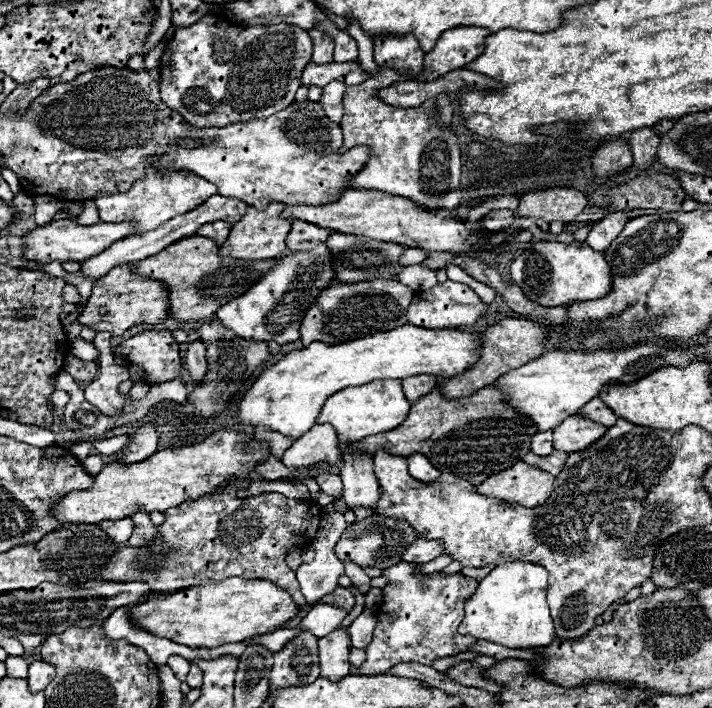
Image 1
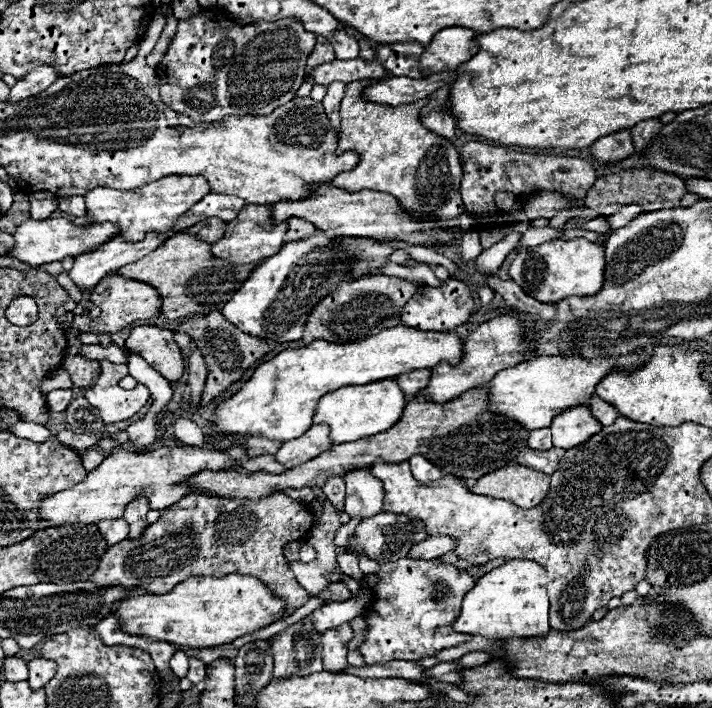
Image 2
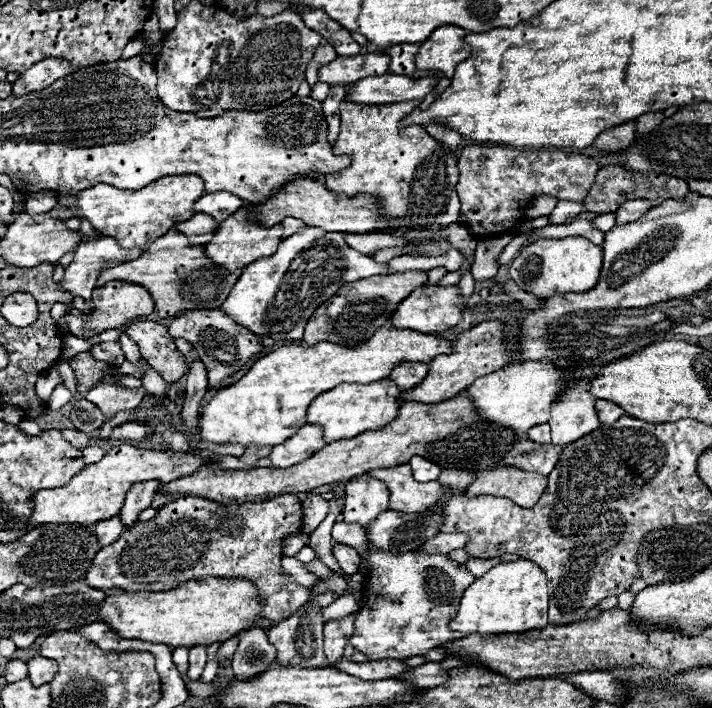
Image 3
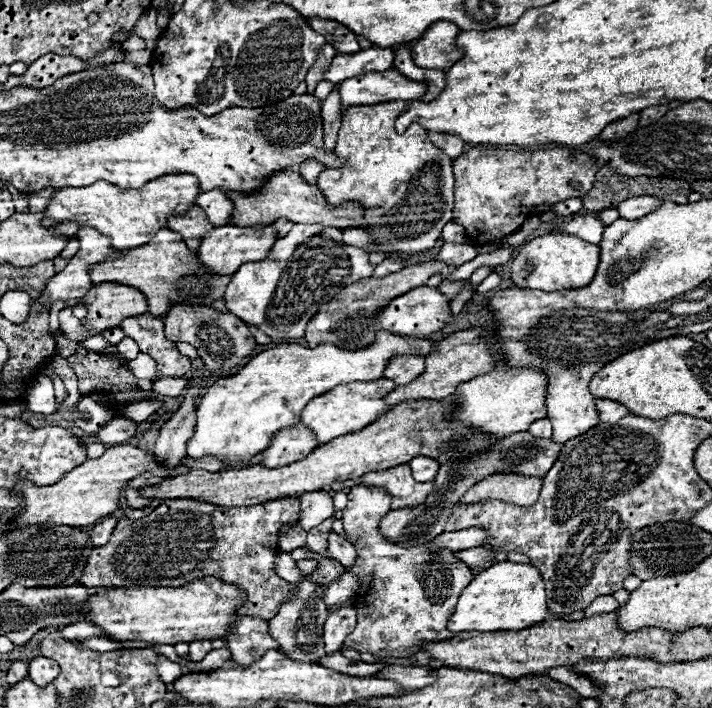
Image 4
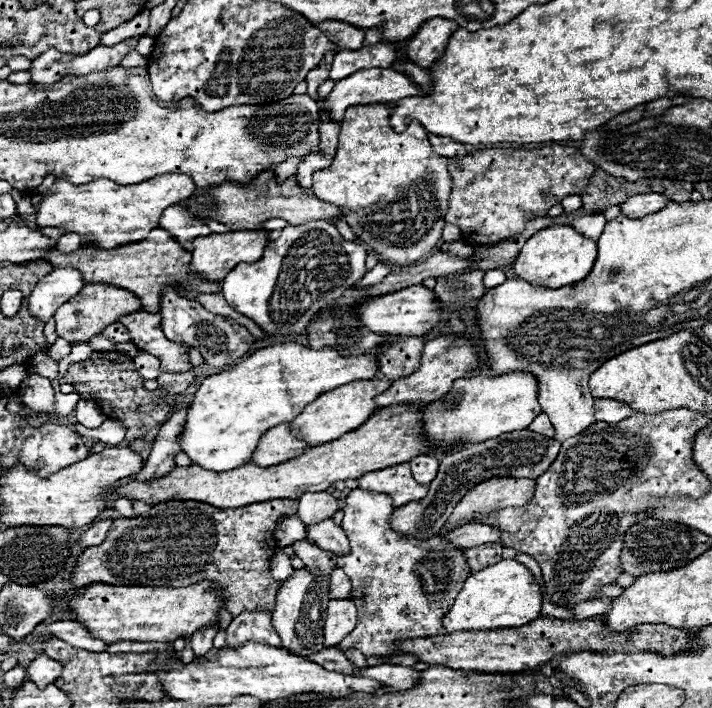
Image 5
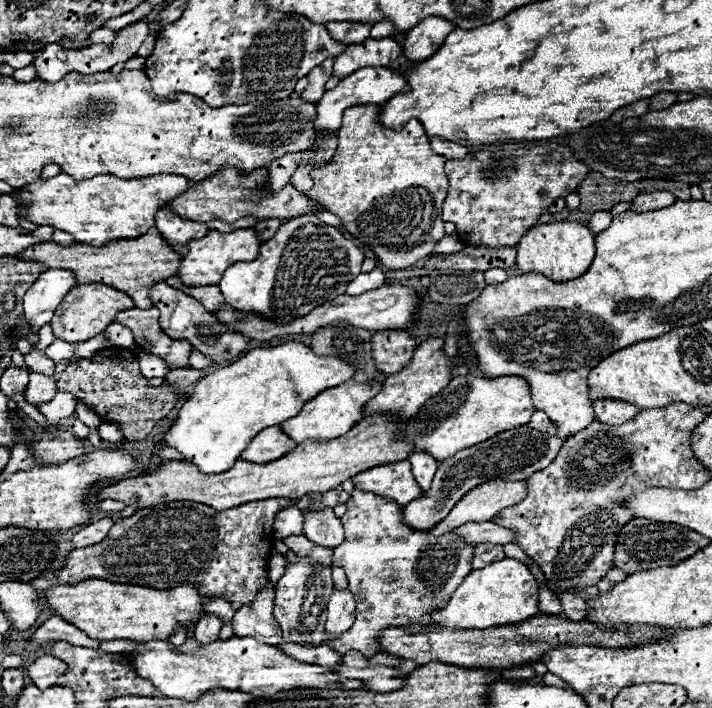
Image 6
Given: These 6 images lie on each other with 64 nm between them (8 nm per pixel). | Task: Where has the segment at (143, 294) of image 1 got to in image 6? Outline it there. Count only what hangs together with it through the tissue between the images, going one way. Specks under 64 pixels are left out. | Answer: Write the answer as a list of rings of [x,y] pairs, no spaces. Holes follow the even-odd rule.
[[[78,284],[64,296],[64,300],[60,302],[60,306],[54,312],[50,326],[52,326],[52,332],[56,338],[68,340],[68,342],[84,342],[84,340],[90,340],[96,334],[104,332],[106,326],[114,320],[114,316],[120,310],[132,308],[132,306],[134,306],[134,302],[128,300],[128,296],[116,288],[110,288],[106,284]]]

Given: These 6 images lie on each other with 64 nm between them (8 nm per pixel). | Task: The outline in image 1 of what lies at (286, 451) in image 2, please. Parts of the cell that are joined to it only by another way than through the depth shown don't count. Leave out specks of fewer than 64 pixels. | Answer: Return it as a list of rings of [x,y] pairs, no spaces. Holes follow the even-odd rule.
[[[316,424],[304,436],[300,436],[292,446],[282,454],[282,462],[288,468],[302,468],[318,462],[340,464],[338,438],[330,424]]]

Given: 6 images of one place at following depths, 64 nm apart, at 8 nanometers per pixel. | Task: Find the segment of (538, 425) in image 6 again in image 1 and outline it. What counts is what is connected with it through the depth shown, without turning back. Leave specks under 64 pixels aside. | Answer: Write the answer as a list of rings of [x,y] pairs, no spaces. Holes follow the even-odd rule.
[[[538,432],[536,436],[532,436],[532,452],[536,452],[538,456],[548,456],[552,452],[552,432]]]

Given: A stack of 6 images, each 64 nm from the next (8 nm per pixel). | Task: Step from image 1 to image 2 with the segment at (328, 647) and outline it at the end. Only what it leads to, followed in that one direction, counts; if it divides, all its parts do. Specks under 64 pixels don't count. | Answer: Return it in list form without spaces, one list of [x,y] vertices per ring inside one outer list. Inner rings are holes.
[[[350,622],[340,624],[336,628],[330,628],[322,634],[322,660],[324,660],[324,670],[328,672],[344,672],[348,666],[346,654],[348,648],[346,644],[352,640],[354,632],[350,628]]]

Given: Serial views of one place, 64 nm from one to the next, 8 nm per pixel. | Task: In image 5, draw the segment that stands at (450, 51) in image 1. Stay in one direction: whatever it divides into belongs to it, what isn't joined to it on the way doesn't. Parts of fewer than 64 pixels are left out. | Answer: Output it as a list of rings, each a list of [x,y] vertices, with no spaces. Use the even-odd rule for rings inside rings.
[[[444,18],[426,20],[408,40],[408,48],[406,48],[408,58],[422,68],[434,64],[444,54],[446,44],[456,30],[458,24],[452,20],[444,20]]]

